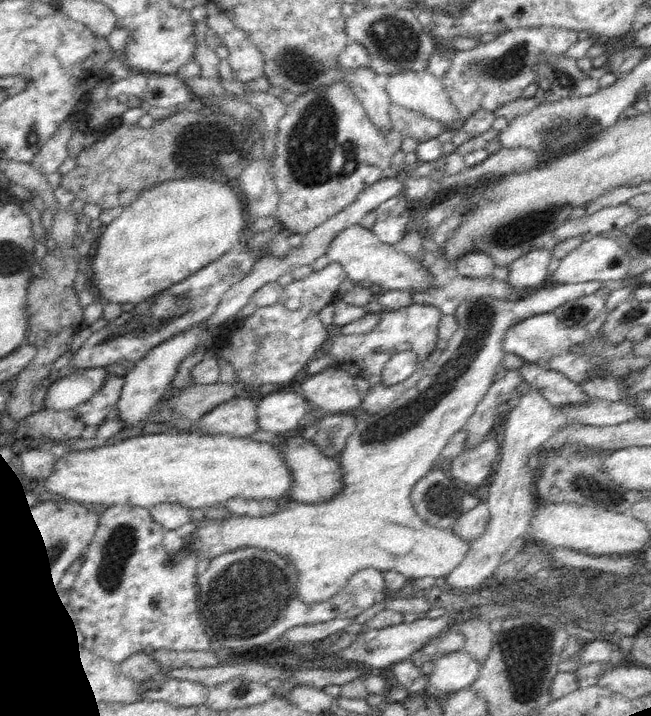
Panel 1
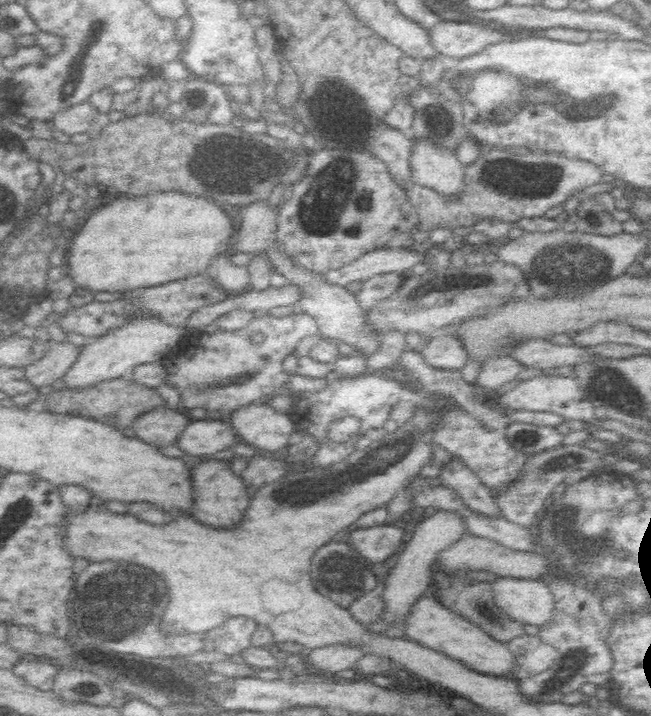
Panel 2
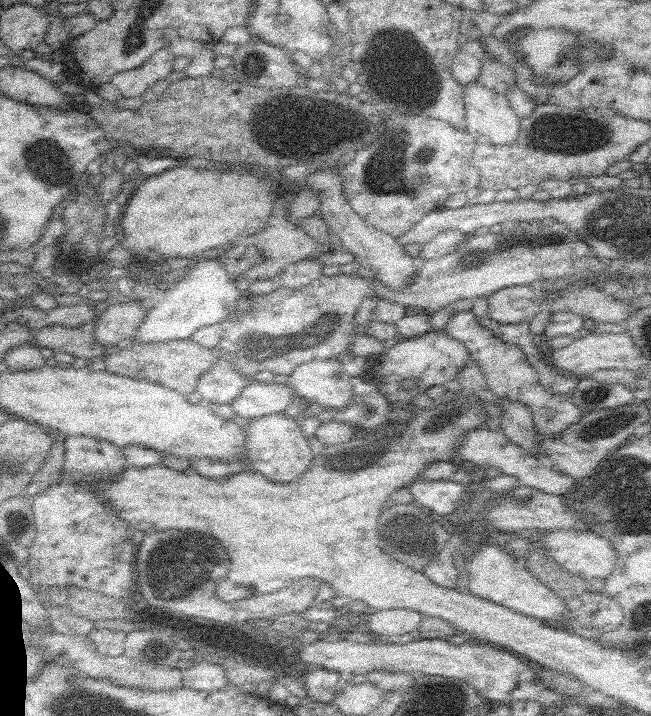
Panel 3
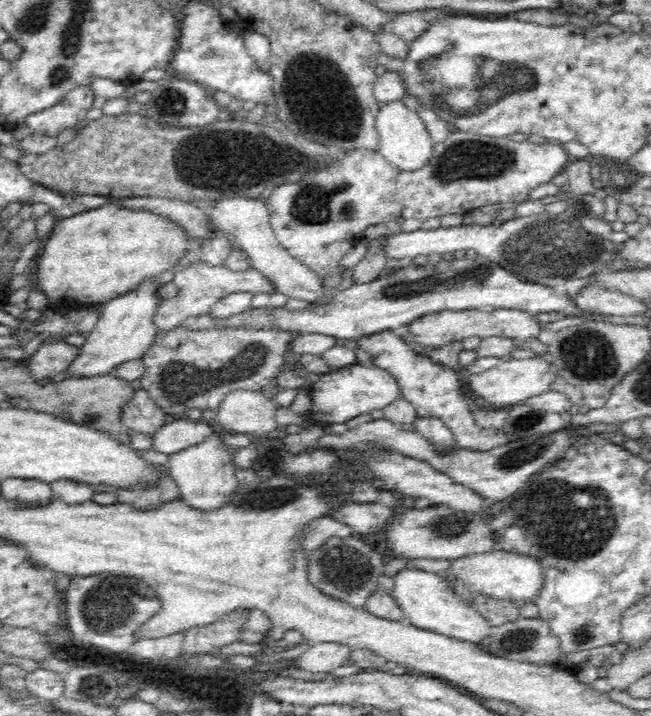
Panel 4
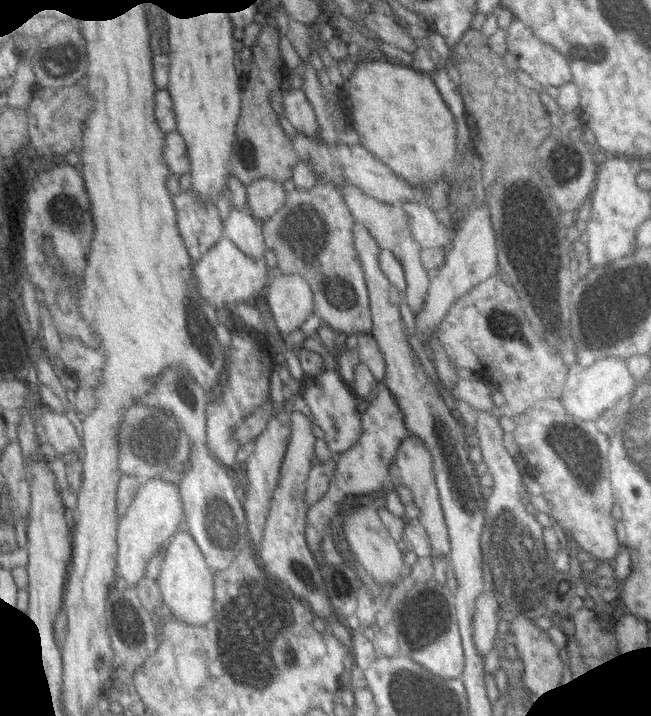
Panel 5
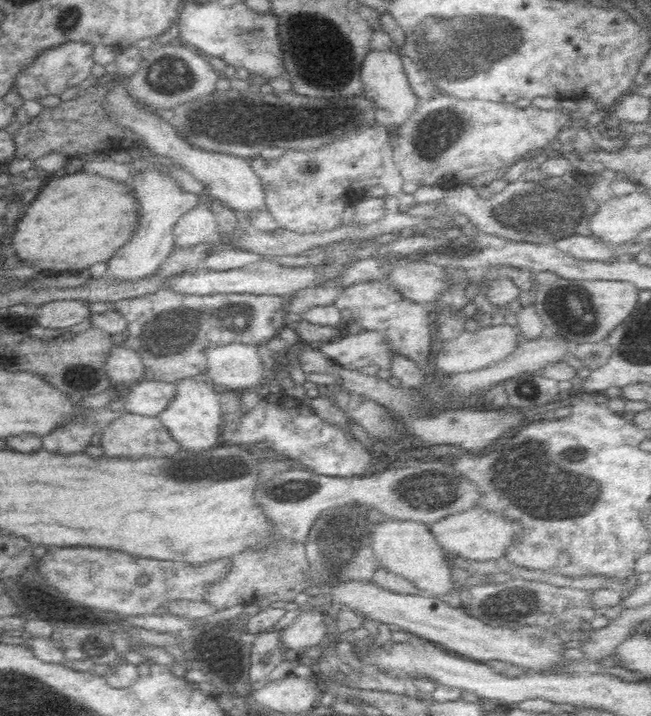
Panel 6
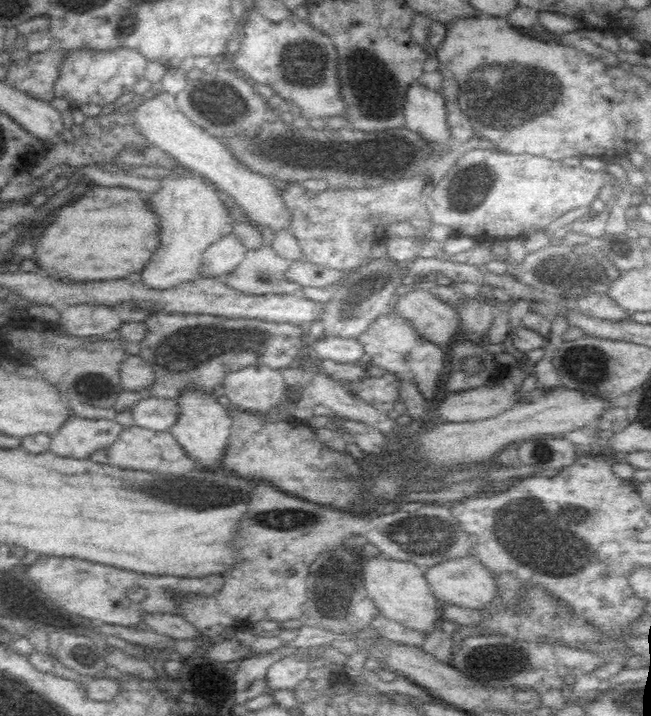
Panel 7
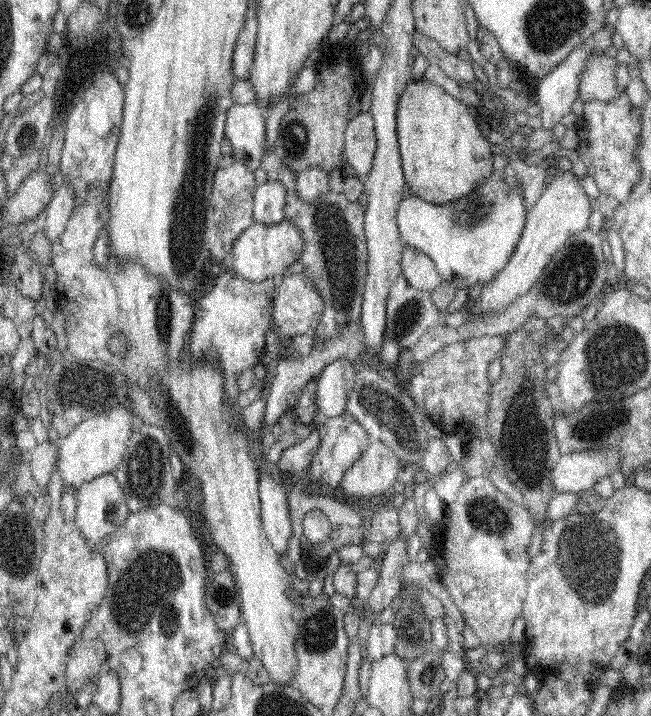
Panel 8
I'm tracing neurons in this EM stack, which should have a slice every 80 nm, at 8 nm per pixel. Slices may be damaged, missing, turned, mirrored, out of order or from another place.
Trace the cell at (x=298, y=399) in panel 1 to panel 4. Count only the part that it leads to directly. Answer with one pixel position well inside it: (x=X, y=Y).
(x=180, y=433)

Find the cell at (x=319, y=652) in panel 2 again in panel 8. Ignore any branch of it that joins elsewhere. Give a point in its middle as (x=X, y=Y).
(x=3, y=337)

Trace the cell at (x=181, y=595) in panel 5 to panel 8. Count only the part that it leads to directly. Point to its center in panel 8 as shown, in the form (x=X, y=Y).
(x=100, y=509)

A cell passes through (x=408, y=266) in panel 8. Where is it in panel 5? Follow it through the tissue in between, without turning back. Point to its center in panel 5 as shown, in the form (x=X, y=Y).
(x=428, y=234)

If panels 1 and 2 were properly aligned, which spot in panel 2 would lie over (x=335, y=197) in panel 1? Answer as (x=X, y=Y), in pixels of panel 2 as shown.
(x=332, y=251)

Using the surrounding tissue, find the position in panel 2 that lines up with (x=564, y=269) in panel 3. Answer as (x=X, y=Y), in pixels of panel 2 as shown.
(x=501, y=312)

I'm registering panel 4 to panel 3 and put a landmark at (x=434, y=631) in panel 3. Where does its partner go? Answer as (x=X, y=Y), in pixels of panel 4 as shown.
(x=370, y=660)

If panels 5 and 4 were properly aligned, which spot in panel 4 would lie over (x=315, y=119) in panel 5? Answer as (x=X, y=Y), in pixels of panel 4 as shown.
(x=71, y=342)

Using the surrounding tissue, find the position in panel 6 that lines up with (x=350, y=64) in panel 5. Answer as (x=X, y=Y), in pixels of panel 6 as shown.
(x=20, y=256)

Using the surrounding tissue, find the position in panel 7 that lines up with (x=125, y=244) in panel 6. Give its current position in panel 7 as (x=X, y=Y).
(x=154, y=259)

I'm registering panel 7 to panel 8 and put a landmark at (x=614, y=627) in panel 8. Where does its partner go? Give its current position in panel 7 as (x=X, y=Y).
(x=575, y=67)

